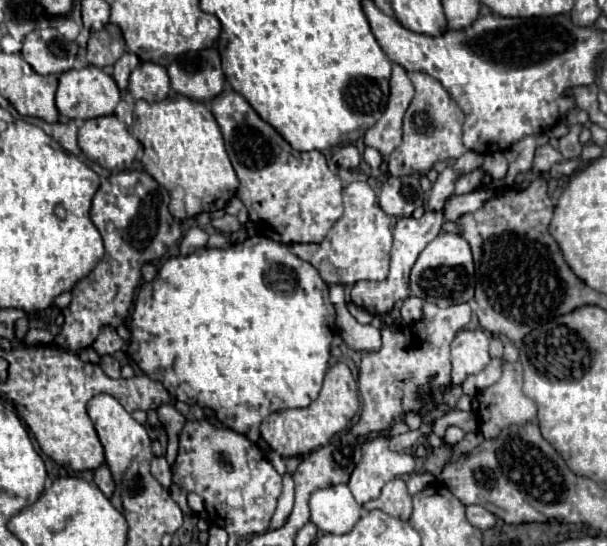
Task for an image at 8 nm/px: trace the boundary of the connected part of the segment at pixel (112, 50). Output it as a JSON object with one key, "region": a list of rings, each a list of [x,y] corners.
{"region":[[[107,24],[103,30],[93,32],[87,44],[87,62],[93,66],[111,66],[125,52],[125,40],[119,26]]]}

